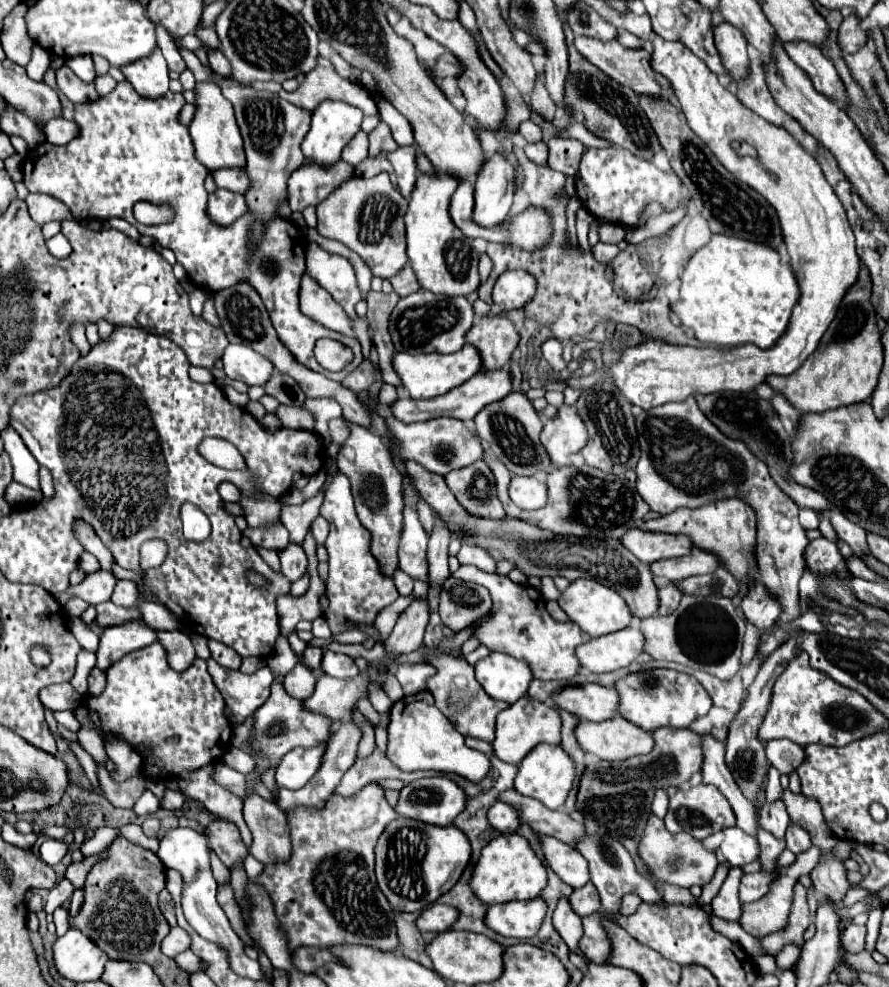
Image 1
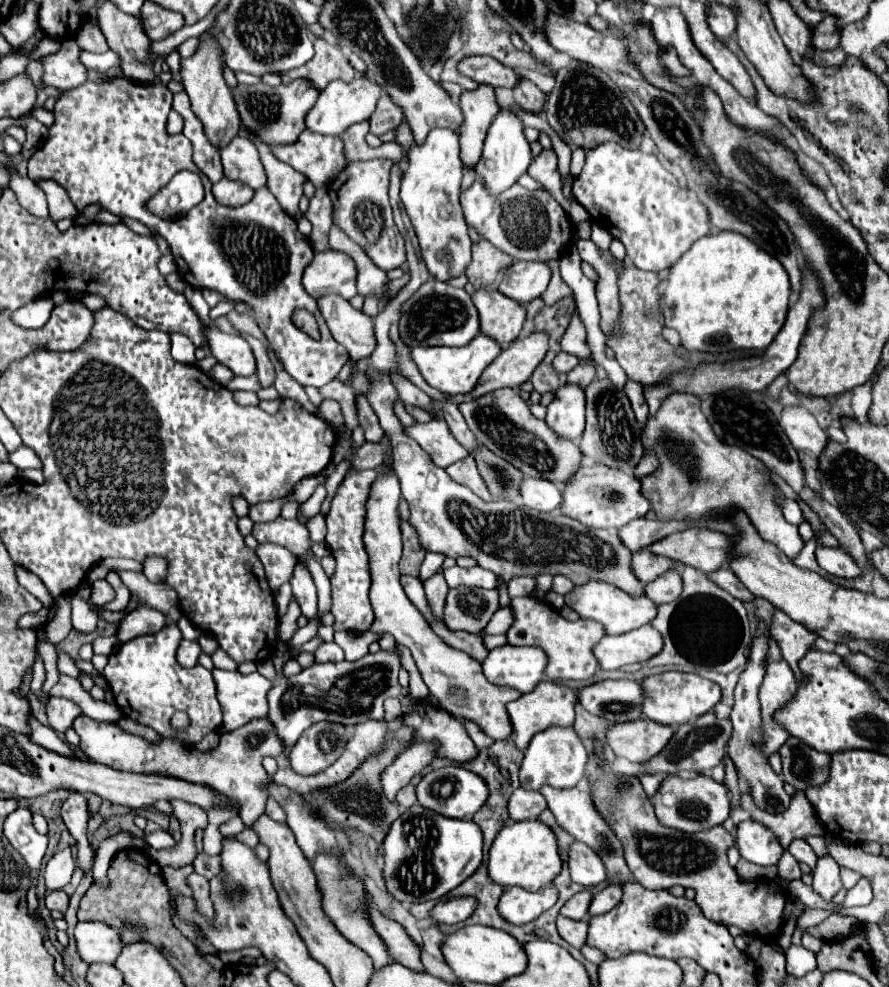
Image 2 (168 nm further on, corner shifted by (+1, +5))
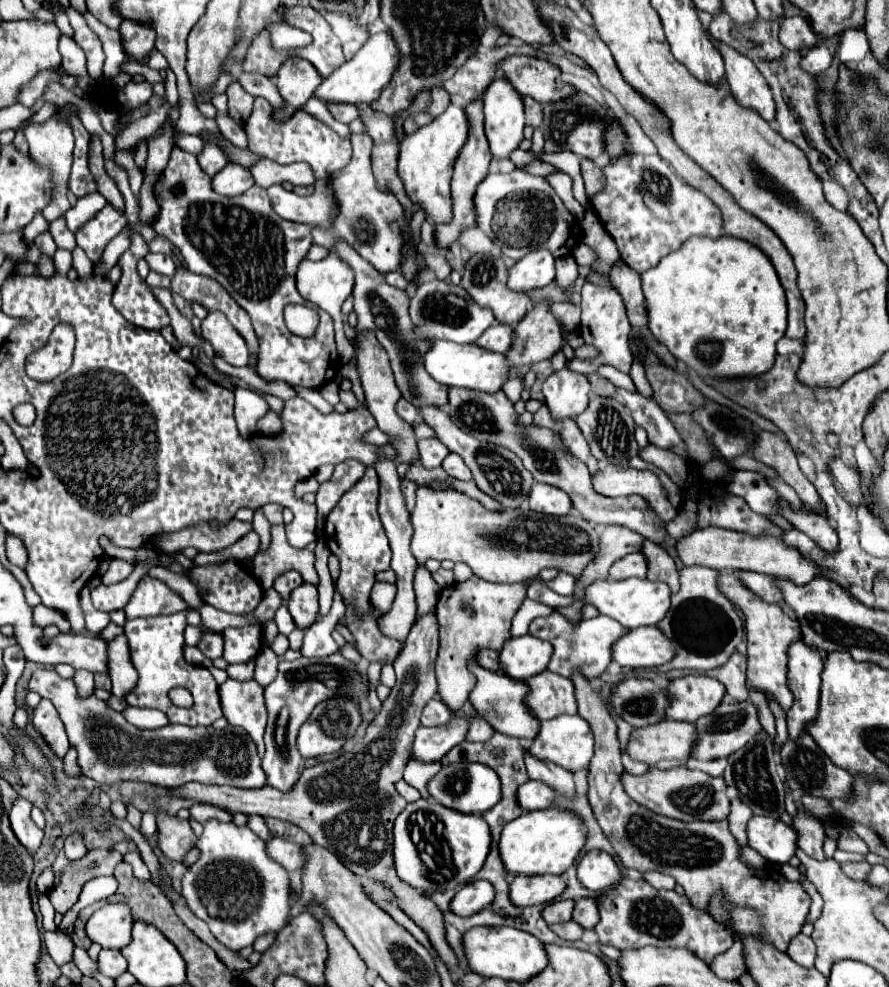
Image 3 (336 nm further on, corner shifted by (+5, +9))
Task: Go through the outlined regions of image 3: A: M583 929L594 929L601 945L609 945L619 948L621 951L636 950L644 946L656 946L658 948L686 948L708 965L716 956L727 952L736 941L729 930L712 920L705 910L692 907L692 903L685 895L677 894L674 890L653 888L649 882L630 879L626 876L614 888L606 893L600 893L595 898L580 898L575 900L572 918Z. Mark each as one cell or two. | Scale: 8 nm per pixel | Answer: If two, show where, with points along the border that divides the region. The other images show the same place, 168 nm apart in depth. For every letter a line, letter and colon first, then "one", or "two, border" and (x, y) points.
A: two, border (597, 897), (595, 902), (598, 910), (598, 921), (594, 928)

